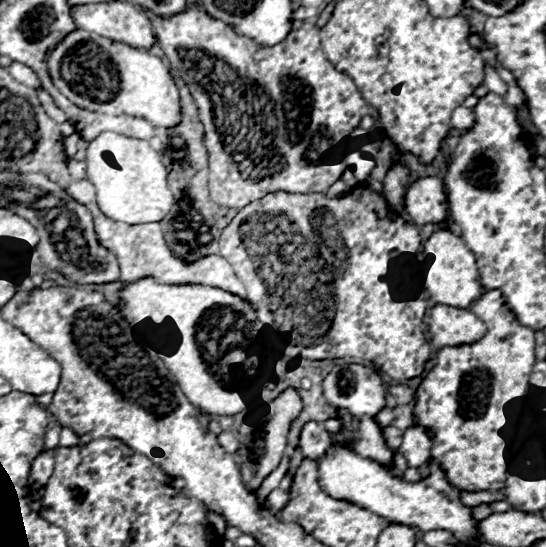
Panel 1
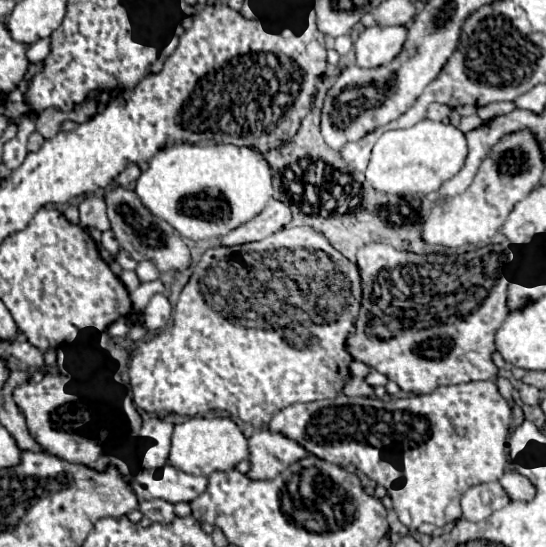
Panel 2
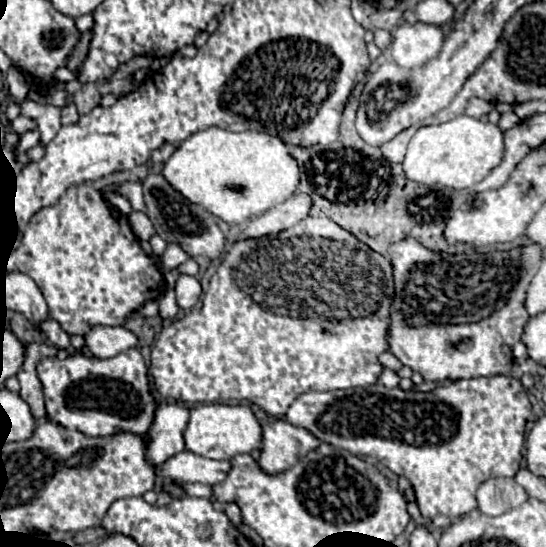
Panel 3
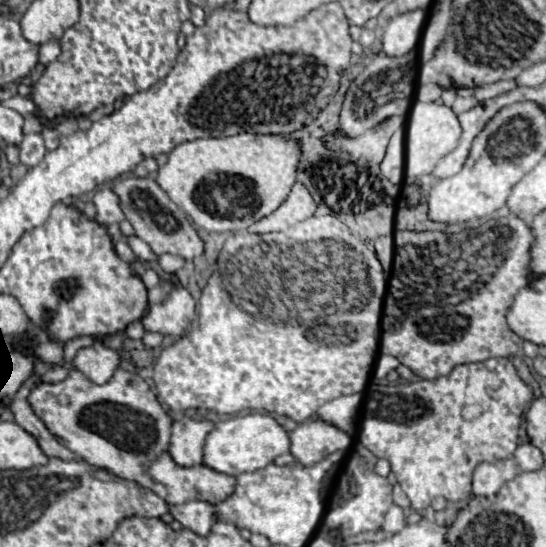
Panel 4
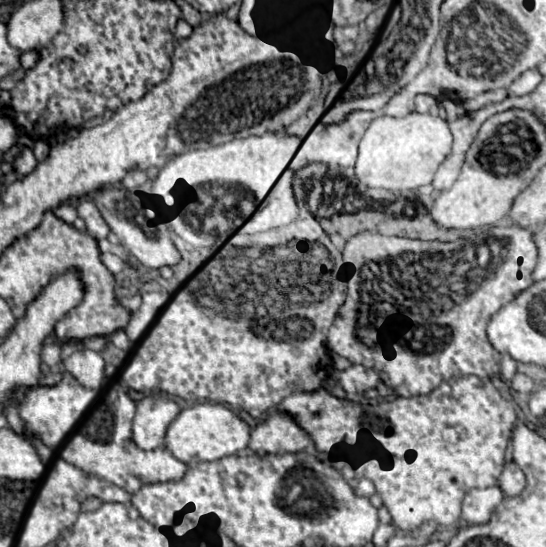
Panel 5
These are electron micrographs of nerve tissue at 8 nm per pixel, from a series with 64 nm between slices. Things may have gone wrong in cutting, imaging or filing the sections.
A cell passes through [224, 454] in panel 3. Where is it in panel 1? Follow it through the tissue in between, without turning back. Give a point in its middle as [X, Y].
[451, 276]

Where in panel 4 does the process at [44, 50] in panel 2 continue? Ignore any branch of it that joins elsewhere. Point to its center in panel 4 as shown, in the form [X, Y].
[48, 52]

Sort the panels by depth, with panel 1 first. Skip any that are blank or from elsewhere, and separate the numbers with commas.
1, 5, 4, 2, 3

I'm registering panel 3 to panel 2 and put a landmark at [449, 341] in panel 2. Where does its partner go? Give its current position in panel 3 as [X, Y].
[474, 336]

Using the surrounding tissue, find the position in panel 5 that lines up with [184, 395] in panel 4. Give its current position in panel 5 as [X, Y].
[143, 383]

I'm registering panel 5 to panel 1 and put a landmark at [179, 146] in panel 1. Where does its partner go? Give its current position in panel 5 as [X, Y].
[416, 209]

